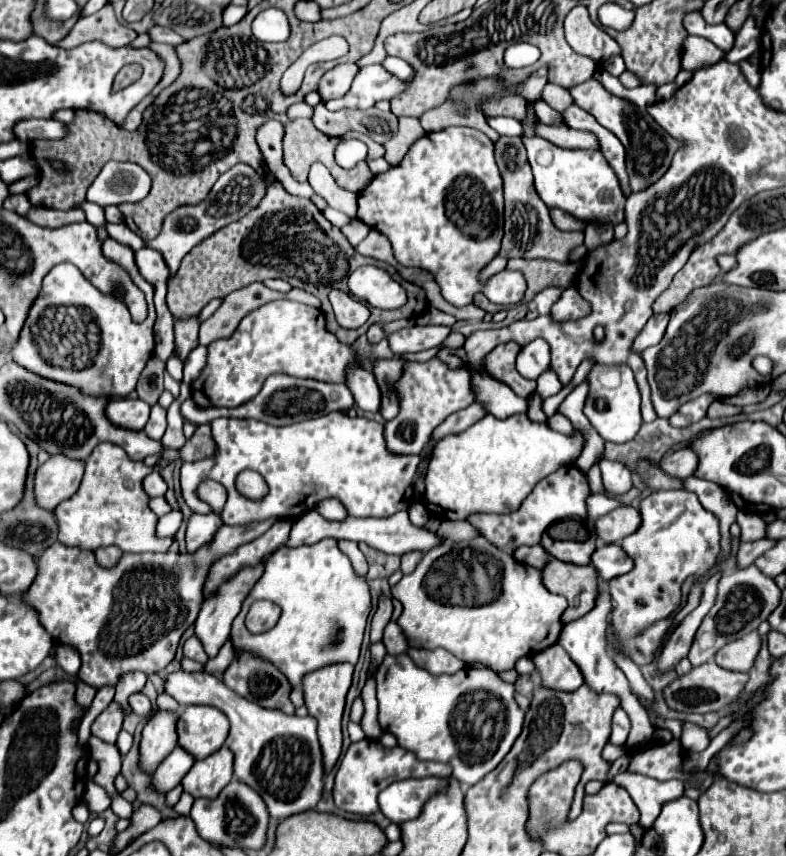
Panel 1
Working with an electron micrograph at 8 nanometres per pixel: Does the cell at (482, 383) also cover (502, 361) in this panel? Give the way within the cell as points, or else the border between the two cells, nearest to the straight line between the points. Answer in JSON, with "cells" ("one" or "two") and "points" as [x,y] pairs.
{"cells":"two","points":[[484,372],[486,372],[489,376],[509,385],[509,387],[511,387],[511,389],[515,392],[515,395],[518,395],[522,398],[528,398]]}

